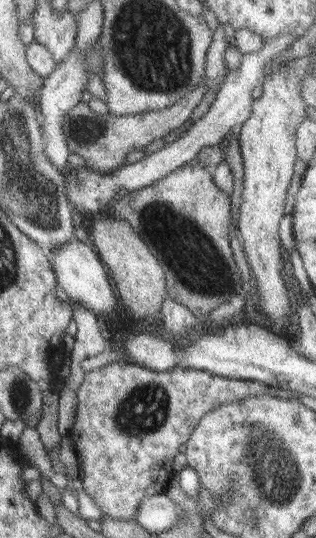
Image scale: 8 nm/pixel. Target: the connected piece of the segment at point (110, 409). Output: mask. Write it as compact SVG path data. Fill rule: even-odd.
M114 362L102 368L92 370L91 372L84 372L84 382L82 382L80 389L77 392L78 405L76 406L76 416L72 430L68 434L72 434L74 440L74 448L78 455L79 467L81 468L81 479L83 480L83 490L96 503L96 506L103 512L104 515L120 520L135 520L135 512L138 505L150 495L159 495L167 490L169 481L175 476L175 471L172 468L174 456L180 452L180 446L184 444L196 428L198 422L202 420L206 413L215 410L219 406L228 403L239 402L245 400L249 396L266 395L270 392L271 385L256 381L228 379L222 376L210 374L202 369L197 368L182 368L174 367L170 372L156 372L156 370L135 365L132 362ZM76 434L82 434L82 440L90 440L84 444L76 442Z

